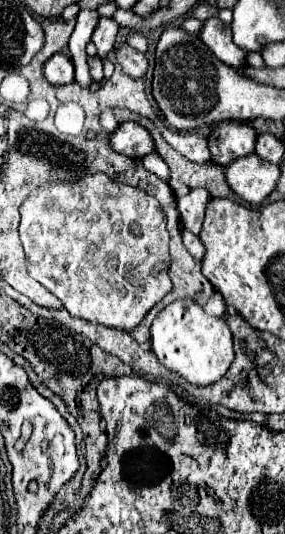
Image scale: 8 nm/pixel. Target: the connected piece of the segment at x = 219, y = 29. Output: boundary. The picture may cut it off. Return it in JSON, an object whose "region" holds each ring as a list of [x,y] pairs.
{"region":[[[210,18],[204,22],[202,30],[200,30],[200,40],[214,52],[214,56],[218,60],[222,60],[224,64],[232,66],[232,68],[242,68],[246,62],[246,52],[242,48],[238,48],[232,42],[230,36],[230,28],[226,24],[222,24],[220,18]]]}

